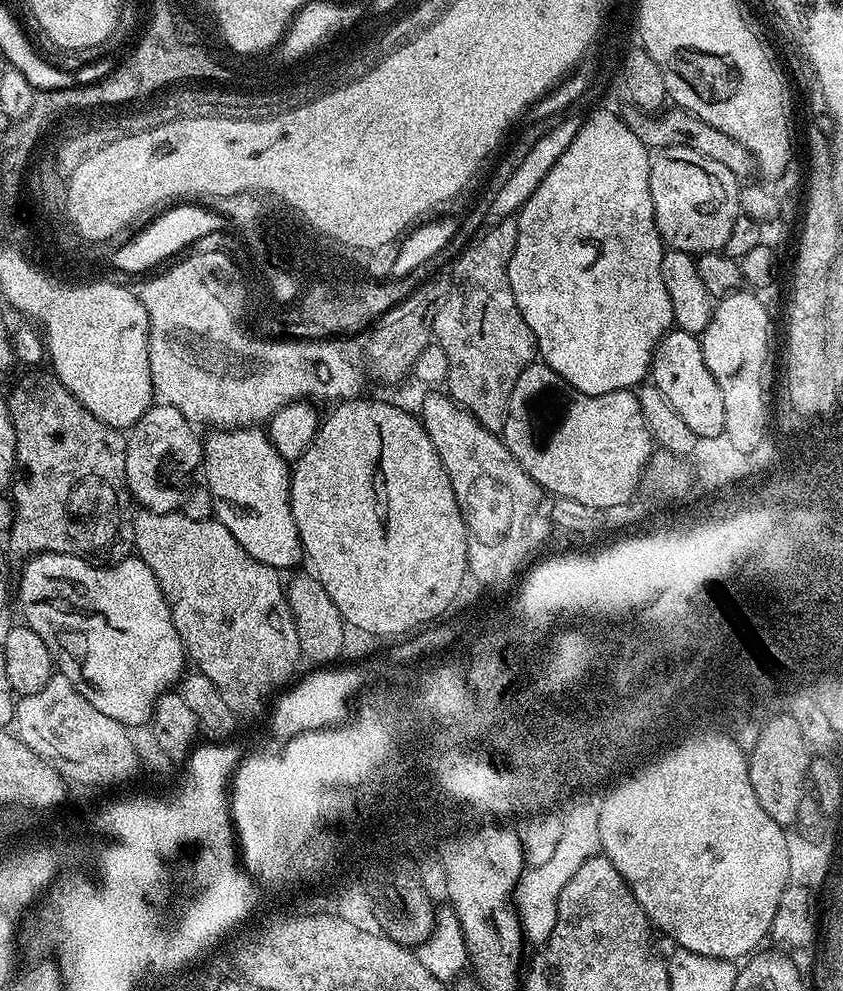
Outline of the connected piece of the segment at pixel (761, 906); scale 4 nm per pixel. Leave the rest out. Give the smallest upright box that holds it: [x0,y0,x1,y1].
[598,736,790,961]

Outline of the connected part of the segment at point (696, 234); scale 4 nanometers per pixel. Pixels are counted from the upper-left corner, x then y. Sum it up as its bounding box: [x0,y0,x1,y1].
[650,148,741,254]

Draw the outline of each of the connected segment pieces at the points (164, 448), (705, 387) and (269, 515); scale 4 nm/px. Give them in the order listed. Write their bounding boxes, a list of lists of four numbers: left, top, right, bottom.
[[124,403,189,511],[650,330,726,441],[202,426,302,570]]

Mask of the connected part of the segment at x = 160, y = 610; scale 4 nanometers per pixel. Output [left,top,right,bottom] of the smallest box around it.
[20,552,186,726]

